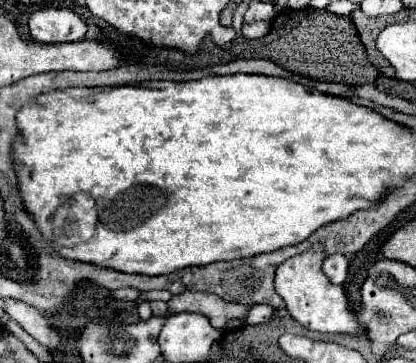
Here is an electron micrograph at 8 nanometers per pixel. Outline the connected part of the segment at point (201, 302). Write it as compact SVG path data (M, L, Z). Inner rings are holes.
M192 291L174 295L168 301L168 311L172 311L172 313L178 313L178 311L202 313L210 319L210 323L216 329L222 329L226 319L242 319L250 309L252 309L252 305L230 303L212 293L192 293Z

